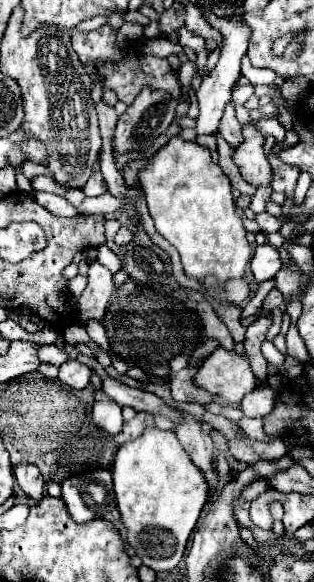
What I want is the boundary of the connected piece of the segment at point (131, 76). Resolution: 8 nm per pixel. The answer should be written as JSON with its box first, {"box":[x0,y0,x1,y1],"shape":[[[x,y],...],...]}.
{"box":[71,24,181,106],"shape":[[[109,24],[101,26],[99,30],[93,30],[93,32],[73,30],[71,44],[73,44],[73,50],[79,54],[79,60],[85,66],[85,72],[91,76],[93,84],[97,80],[101,80],[101,86],[109,88],[109,90],[115,90],[117,98],[121,102],[125,102],[127,106],[133,104],[133,100],[137,98],[137,94],[145,86],[149,86],[151,90],[165,90],[173,98],[181,96],[177,70],[171,68],[169,60],[167,58],[157,58],[157,56],[151,56],[151,54],[141,54],[141,52],[135,52],[135,56],[125,56],[125,50],[117,44],[117,30],[111,28]]]}

